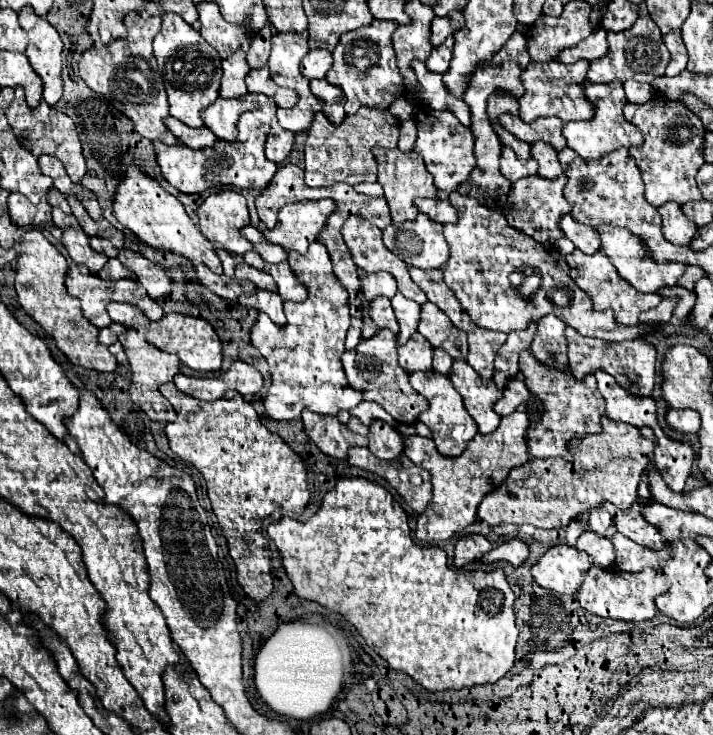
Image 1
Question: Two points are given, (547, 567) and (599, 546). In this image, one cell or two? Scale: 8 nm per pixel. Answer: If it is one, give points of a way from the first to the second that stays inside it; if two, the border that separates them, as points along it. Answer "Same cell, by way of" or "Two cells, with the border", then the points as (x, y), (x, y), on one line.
Two cells, with the border (576, 547), (579, 551), (589, 554), (590, 558), (593, 558), (594, 564)

